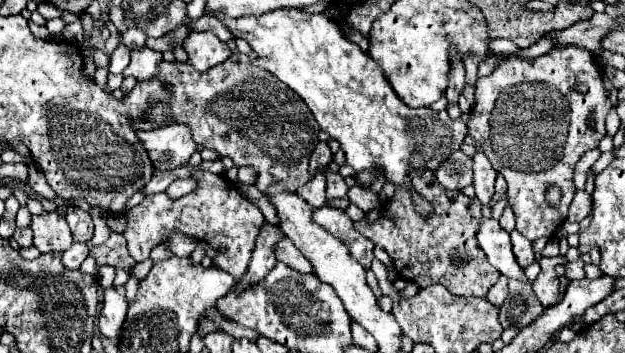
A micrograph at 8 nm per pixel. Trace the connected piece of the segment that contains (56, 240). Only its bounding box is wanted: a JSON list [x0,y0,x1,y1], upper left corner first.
[30,212,72,252]

